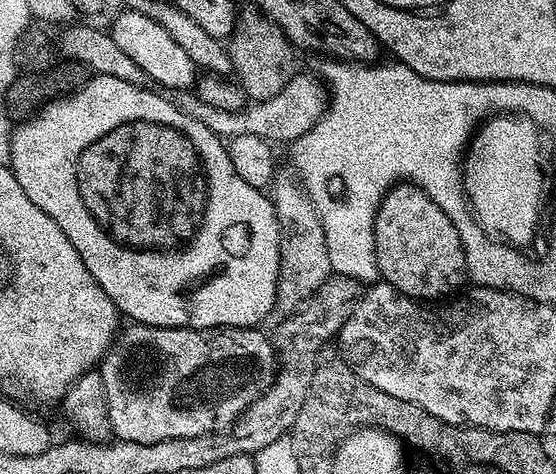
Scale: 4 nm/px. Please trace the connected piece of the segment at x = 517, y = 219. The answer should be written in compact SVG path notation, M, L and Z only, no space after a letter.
M500 114L486 119L476 129L463 160L463 191L467 193L475 221L488 235L497 238L505 234L518 242L530 238L539 193L538 142L535 141L535 129L530 118L518 114Z

